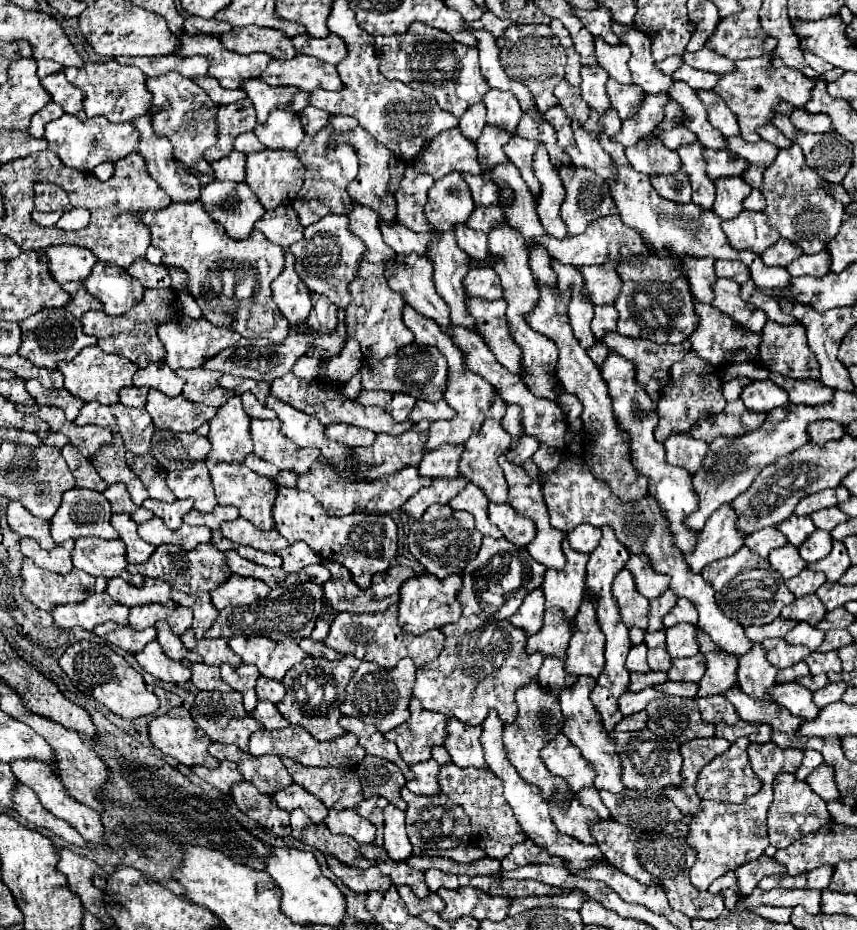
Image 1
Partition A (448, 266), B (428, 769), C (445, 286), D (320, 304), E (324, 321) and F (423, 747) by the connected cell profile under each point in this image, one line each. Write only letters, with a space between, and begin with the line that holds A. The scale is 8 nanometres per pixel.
A C
B
D E
F

